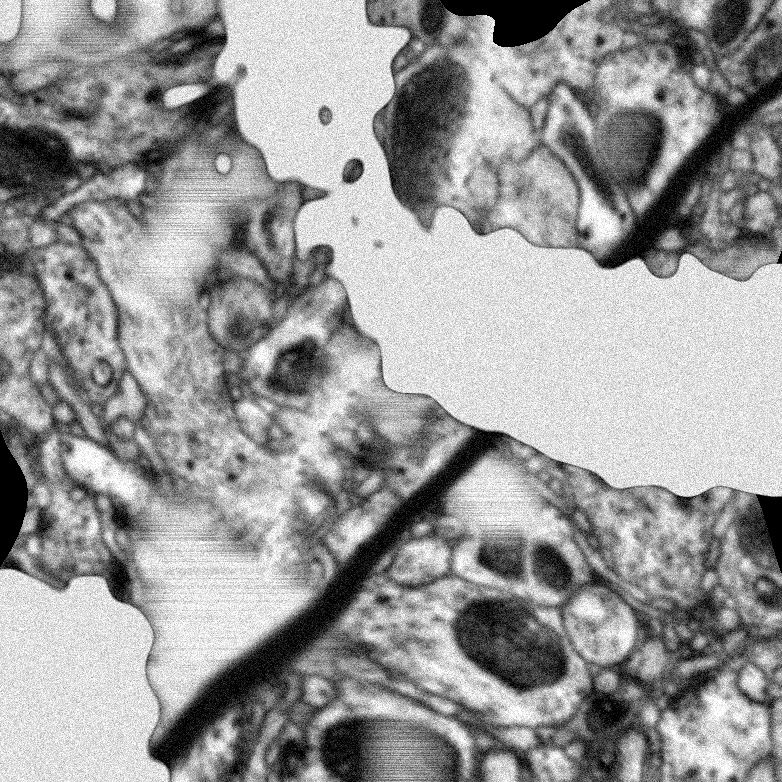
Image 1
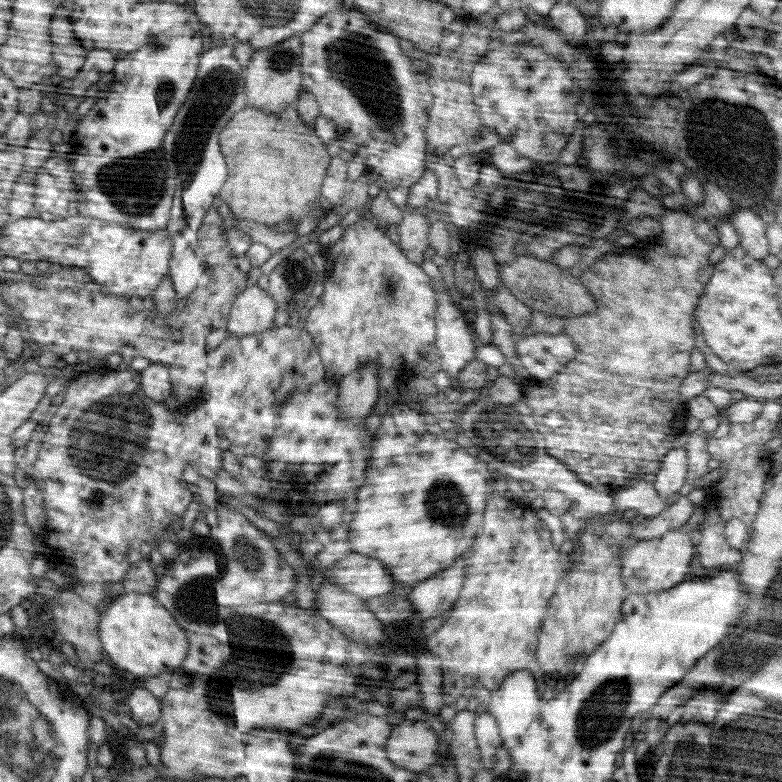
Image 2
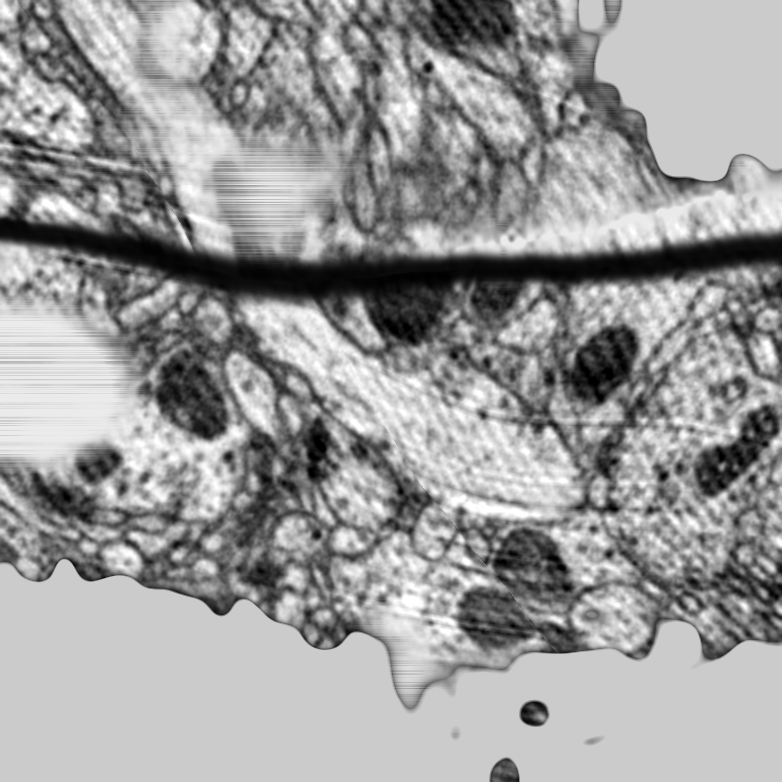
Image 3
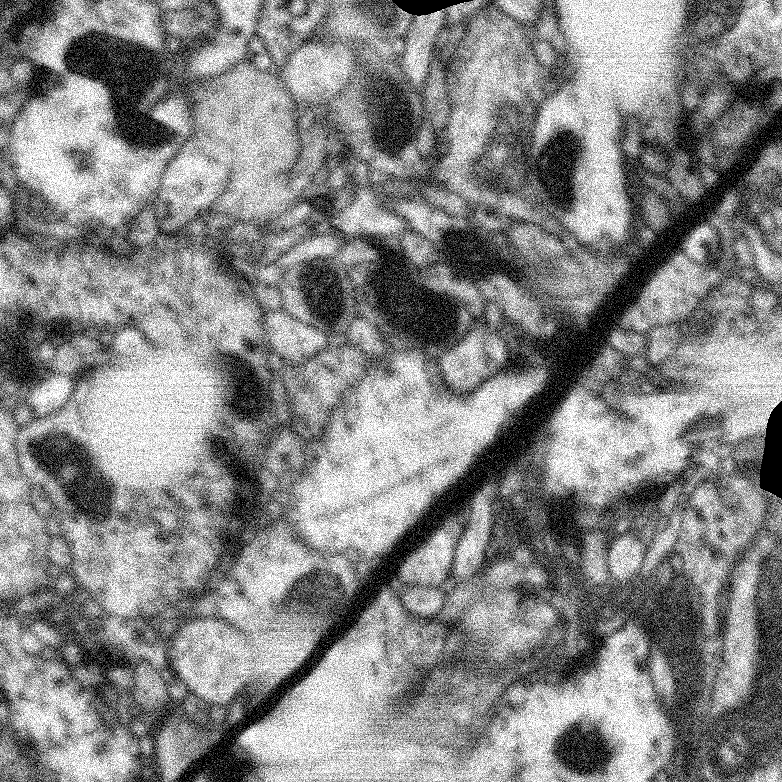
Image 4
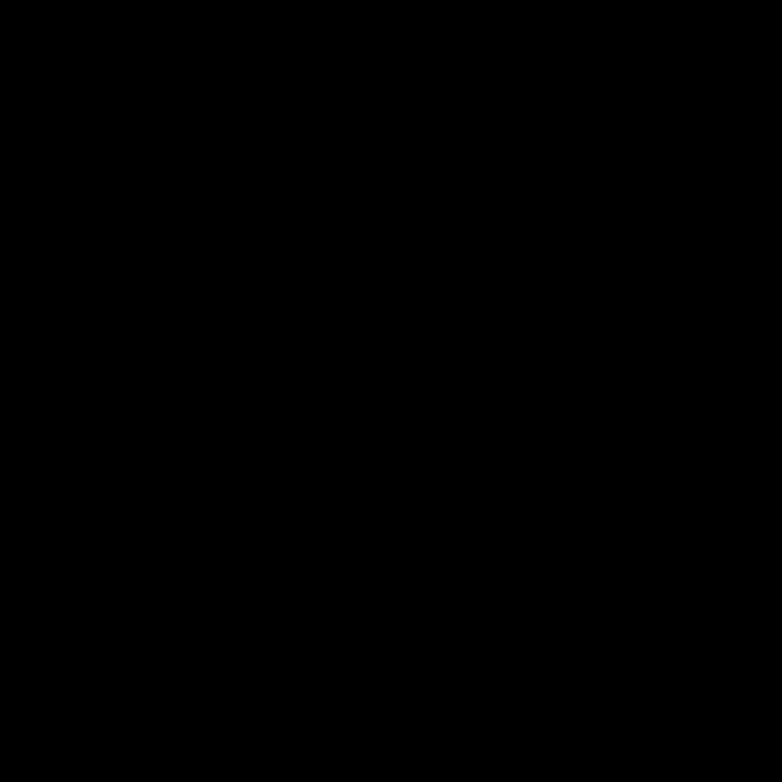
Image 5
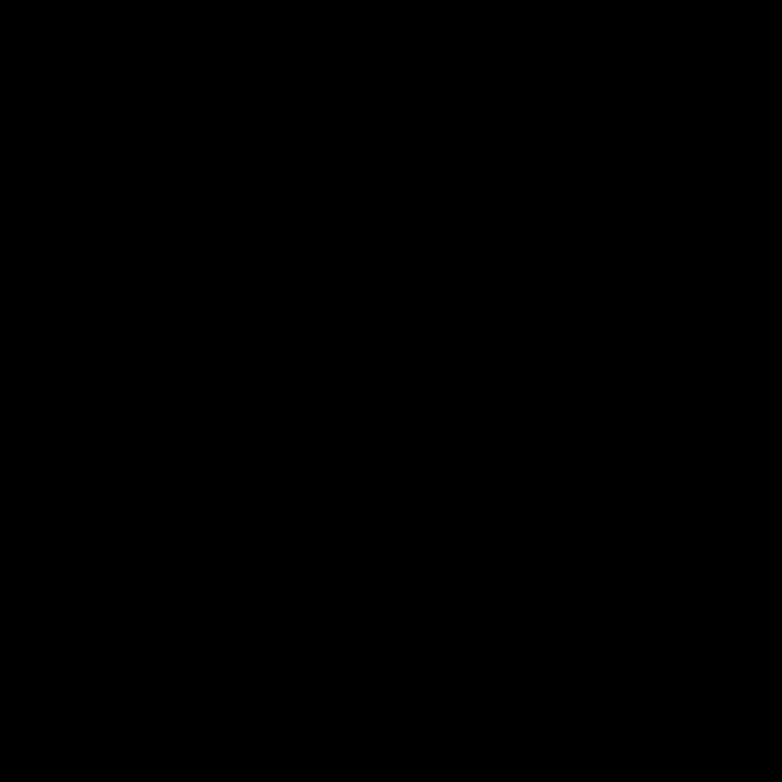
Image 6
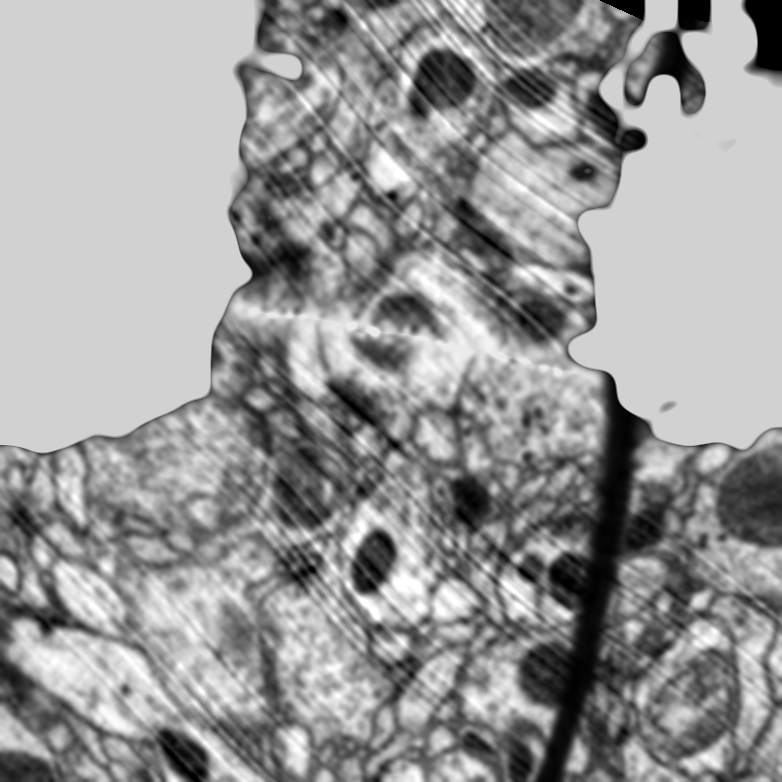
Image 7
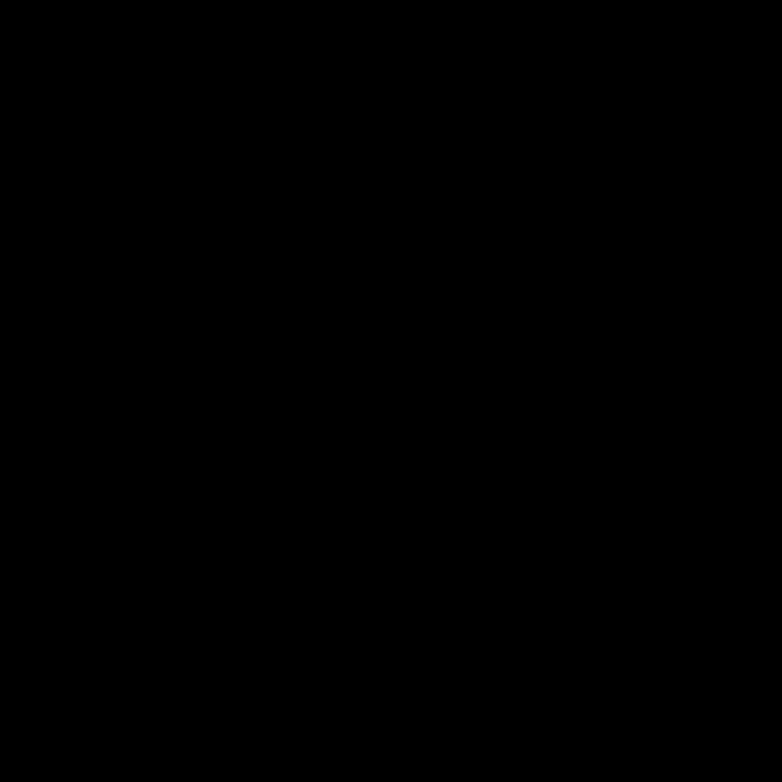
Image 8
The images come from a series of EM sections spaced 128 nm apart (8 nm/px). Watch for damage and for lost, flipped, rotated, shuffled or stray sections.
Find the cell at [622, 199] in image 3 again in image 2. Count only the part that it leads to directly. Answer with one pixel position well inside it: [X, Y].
[277, 171]

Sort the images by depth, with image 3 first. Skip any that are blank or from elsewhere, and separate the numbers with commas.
3, 4, 1, 2, 7

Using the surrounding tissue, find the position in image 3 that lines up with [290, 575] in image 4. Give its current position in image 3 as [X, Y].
[552, 536]

